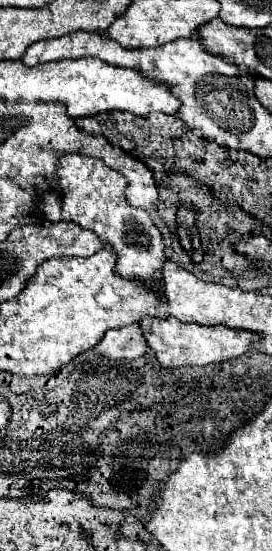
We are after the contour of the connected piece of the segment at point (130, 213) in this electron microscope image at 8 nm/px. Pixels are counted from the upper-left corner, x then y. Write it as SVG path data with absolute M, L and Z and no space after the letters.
M62 155L56 167L56 179L62 189L62 217L64 221L78 223L84 229L94 231L116 253L114 273L122 279L136 279L142 285L152 283L152 277L160 277L164 267L164 243L162 235L152 223L148 211L128 205L124 197L126 177L112 171L104 161L84 155Z

